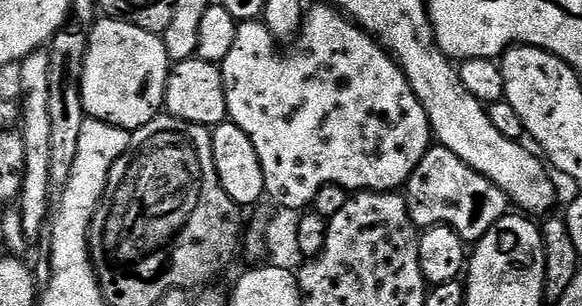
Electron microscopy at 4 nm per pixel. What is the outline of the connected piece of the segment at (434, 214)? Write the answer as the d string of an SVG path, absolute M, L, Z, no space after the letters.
M429 147L418 162L414 174L406 185L408 216L417 229L433 228L445 224L453 228L465 242L482 239L503 216L509 215L510 201L500 188L491 184L478 170L466 166L458 154L449 148Z

